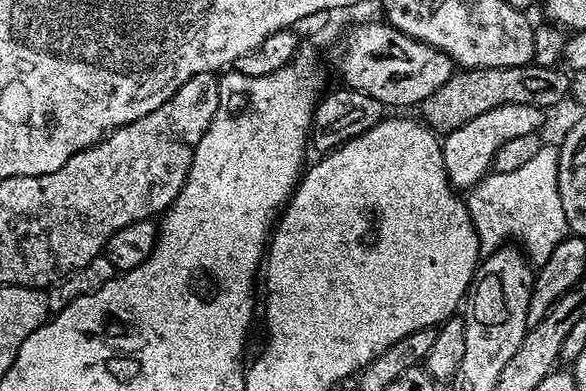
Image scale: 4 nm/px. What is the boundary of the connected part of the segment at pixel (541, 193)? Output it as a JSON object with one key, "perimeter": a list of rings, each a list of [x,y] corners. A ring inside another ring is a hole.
{"perimeter":[[[550,142],[543,143],[539,153],[527,164],[517,170],[506,172],[487,173],[480,183],[469,189],[467,208],[473,220],[474,229],[479,240],[479,249],[486,254],[497,251],[503,247],[511,236],[520,238],[524,244],[523,249],[535,265],[542,265],[556,246],[569,235],[567,219],[564,215],[564,206],[561,205],[559,192],[559,147]]]}

